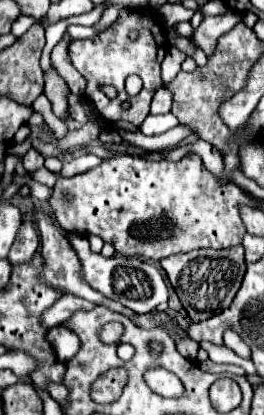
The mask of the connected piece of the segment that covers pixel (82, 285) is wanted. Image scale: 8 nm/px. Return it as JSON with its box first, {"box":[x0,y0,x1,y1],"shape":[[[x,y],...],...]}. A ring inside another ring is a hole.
{"box":[34,209,134,317],"shape":[[[38,209],[38,211],[34,213],[34,223],[36,223],[36,229],[38,229],[40,239],[42,239],[42,257],[44,257],[42,281],[44,281],[44,283],[48,283],[48,285],[52,285],[52,287],[56,287],[56,289],[60,289],[60,291],[64,291],[64,293],[72,293],[72,295],[78,295],[78,297],[82,297],[82,299],[88,299],[88,301],[92,301],[92,303],[96,303],[96,305],[108,305],[108,309],[112,309],[112,311],[116,311],[116,313],[122,313],[122,315],[126,315],[126,317],[134,315],[130,309],[122,307],[120,303],[114,303],[114,301],[106,299],[104,295],[98,295],[98,291],[94,291],[94,289],[84,281],[82,265],[80,265],[80,261],[78,261],[78,255],[74,253],[74,249],[70,247],[68,239],[64,237],[64,231],[60,229],[60,227],[56,227],[56,223],[54,223],[54,219],[52,219],[50,213]]]}

